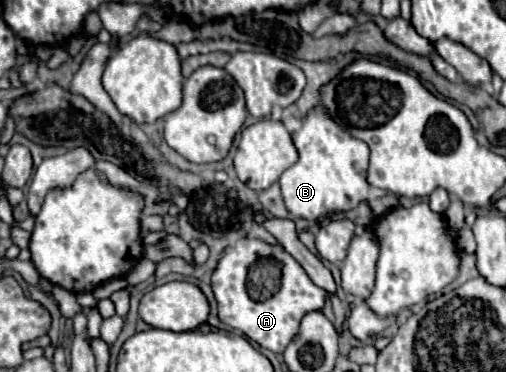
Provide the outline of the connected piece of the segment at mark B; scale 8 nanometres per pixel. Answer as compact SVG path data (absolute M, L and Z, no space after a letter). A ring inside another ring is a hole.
M324 105L306 113L300 131L292 133L292 141L300 159L280 177L282 197L292 217L318 221L330 213L356 209L362 201L366 201L370 189L366 181L370 149L364 141L346 133L346 129L330 117Z

